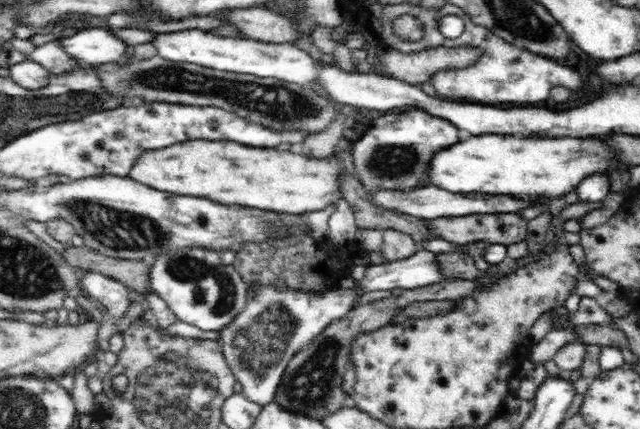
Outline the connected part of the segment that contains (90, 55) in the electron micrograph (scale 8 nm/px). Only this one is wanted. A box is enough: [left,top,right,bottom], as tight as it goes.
[58,27,127,64]

